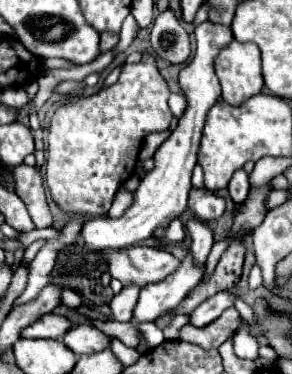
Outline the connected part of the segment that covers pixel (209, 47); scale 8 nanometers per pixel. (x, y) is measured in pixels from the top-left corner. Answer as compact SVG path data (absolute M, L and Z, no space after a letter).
M204 21L202 25L196 27L196 41L198 41L196 55L194 55L192 63L186 69L182 69L182 73L180 73L180 85L182 85L182 91L188 101L184 117L176 125L174 133L156 151L154 169L142 177L140 187L134 191L132 205L118 219L112 219L112 217L88 219L82 227L82 243L72 249L62 251L64 257L58 261L60 275L72 275L74 271L78 271L82 261L88 255L98 255L106 249L124 249L124 247L138 245L138 243L154 237L156 229L168 227L176 217L180 217L188 209L188 193L192 189L190 177L192 177L192 169L196 165L196 153L200 147L204 117L206 117L208 109L220 99L220 83L214 73L214 57L232 39L234 37L232 37L230 27L226 29L224 25L212 25L210 21Z

